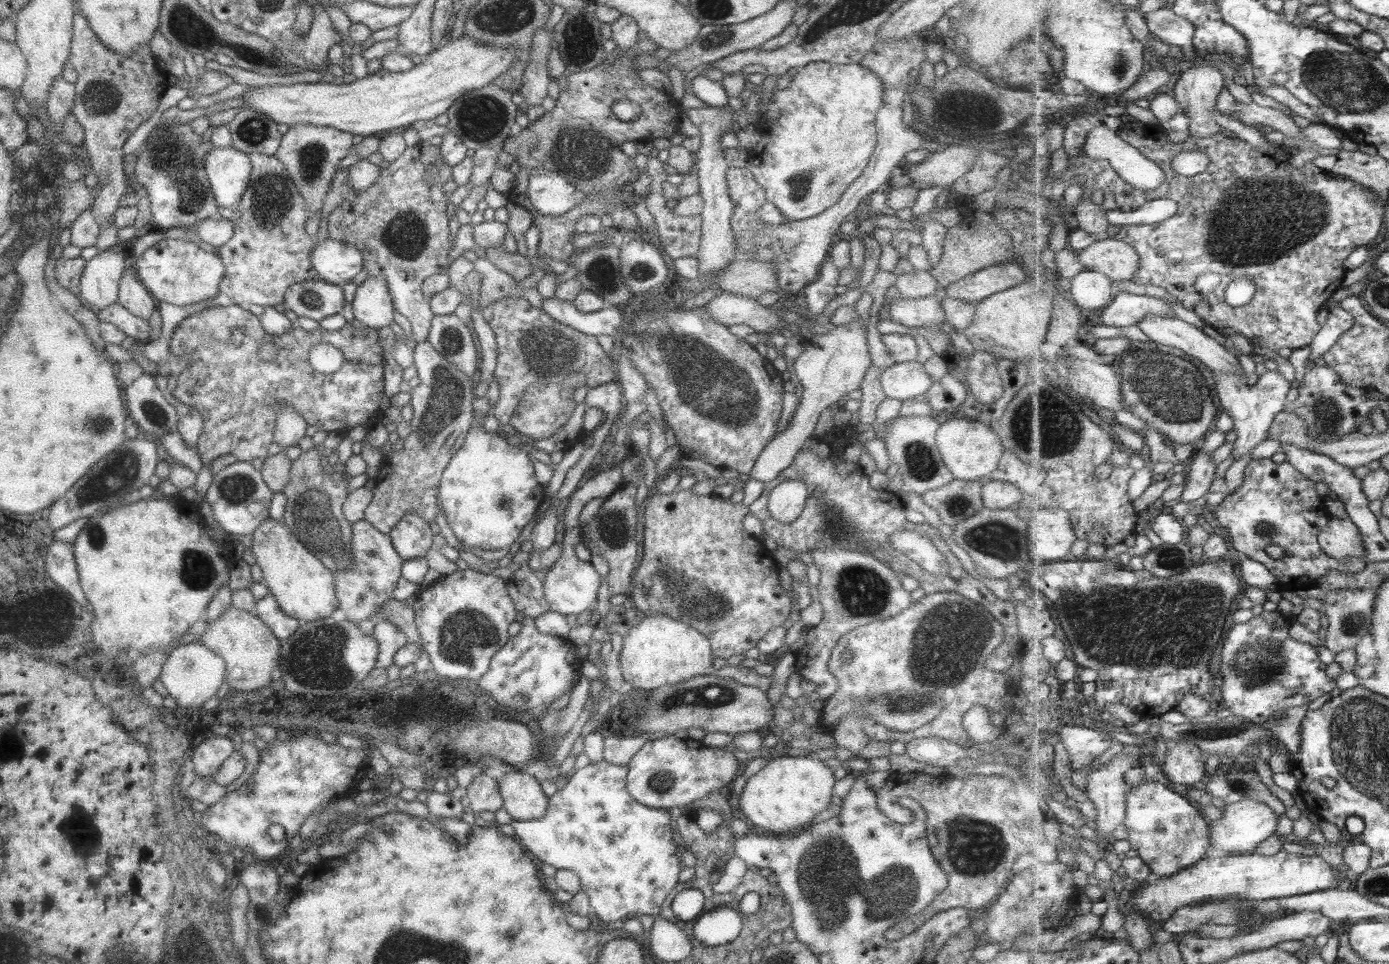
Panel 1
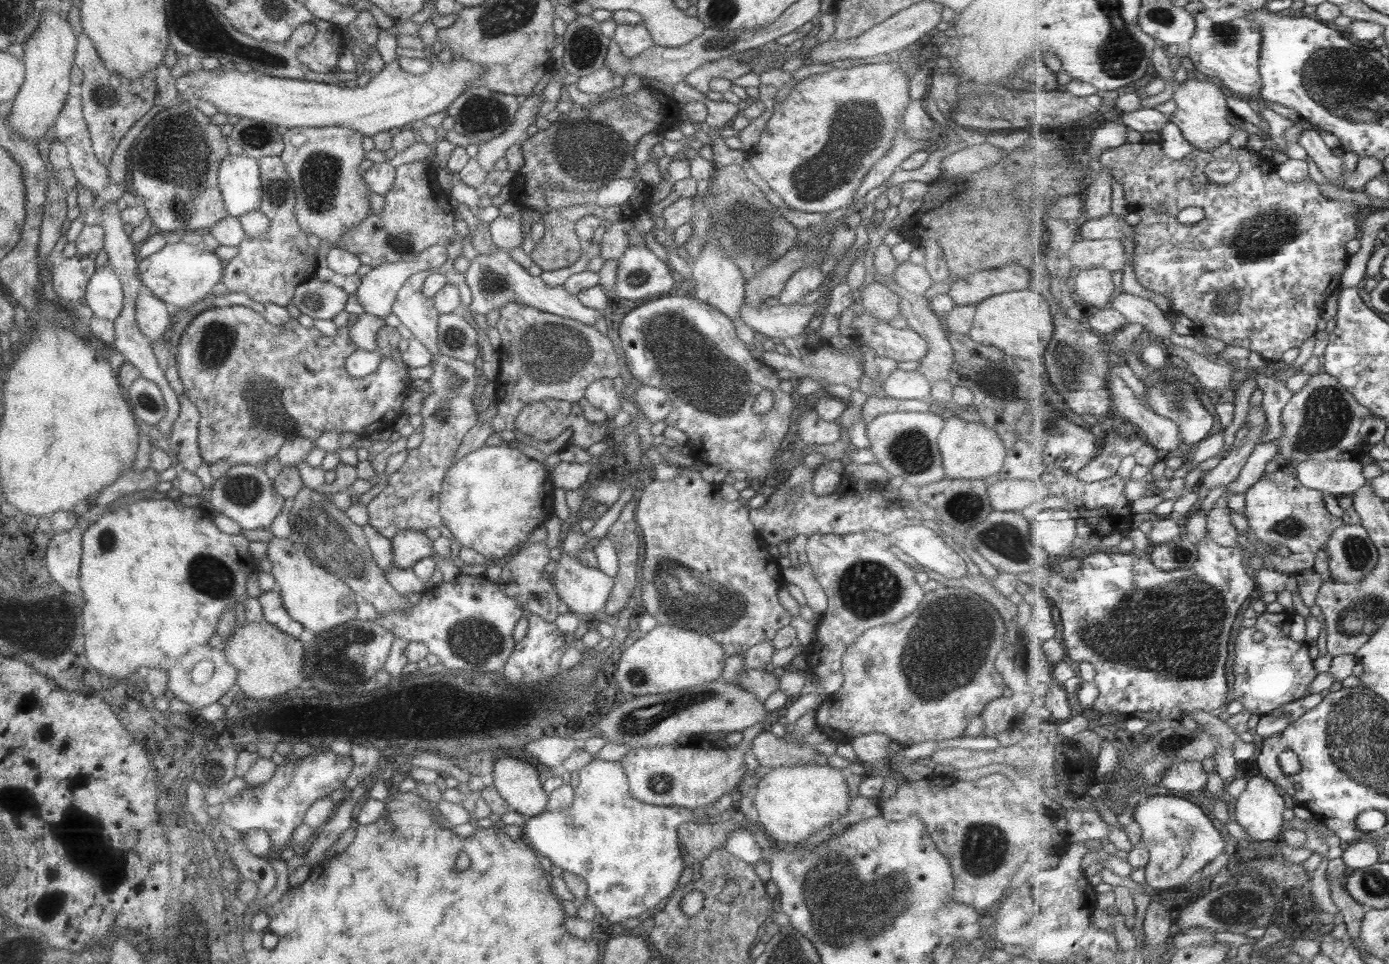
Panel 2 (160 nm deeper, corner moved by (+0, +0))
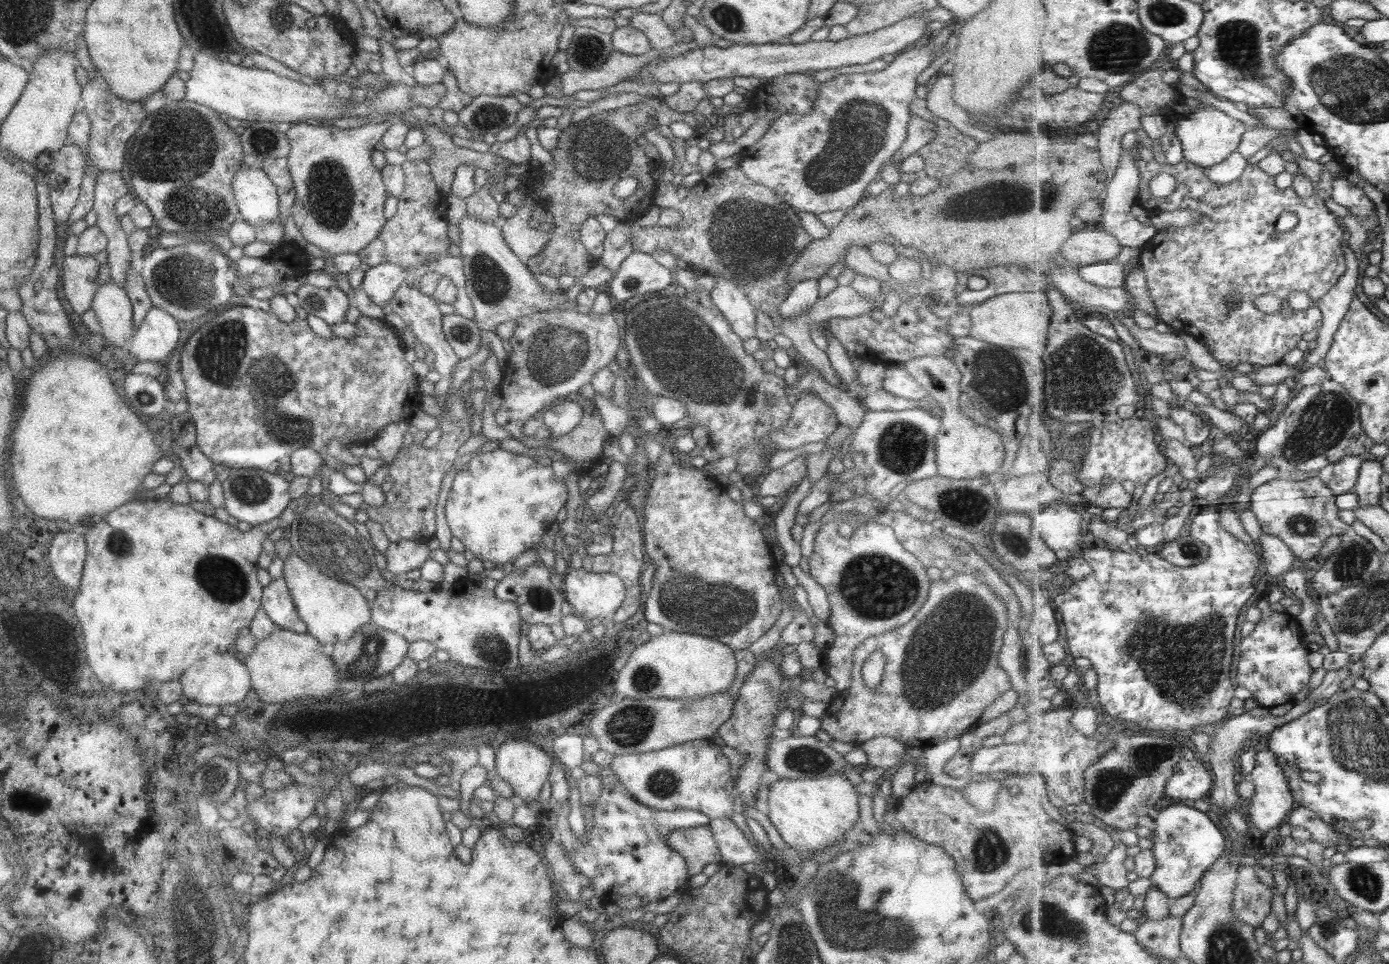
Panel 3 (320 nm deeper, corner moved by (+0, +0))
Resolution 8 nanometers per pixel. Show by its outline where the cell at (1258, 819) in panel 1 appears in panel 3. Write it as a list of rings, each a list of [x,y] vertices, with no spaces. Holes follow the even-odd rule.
[[[1271,749],[1258,751],[1256,754],[1256,767],[1252,778],[1256,784],[1256,793],[1250,799],[1248,820],[1253,831],[1263,836],[1270,836],[1281,824],[1287,822],[1288,816],[1297,807],[1297,802],[1285,769],[1280,765],[1277,755]]]

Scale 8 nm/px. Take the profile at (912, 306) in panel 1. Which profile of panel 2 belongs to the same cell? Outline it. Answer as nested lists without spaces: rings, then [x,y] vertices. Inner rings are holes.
[[[874,281],[867,284],[860,292],[856,292],[856,297],[860,297],[860,310],[865,314],[872,314],[879,320],[888,322],[900,314],[899,297],[881,283]]]

